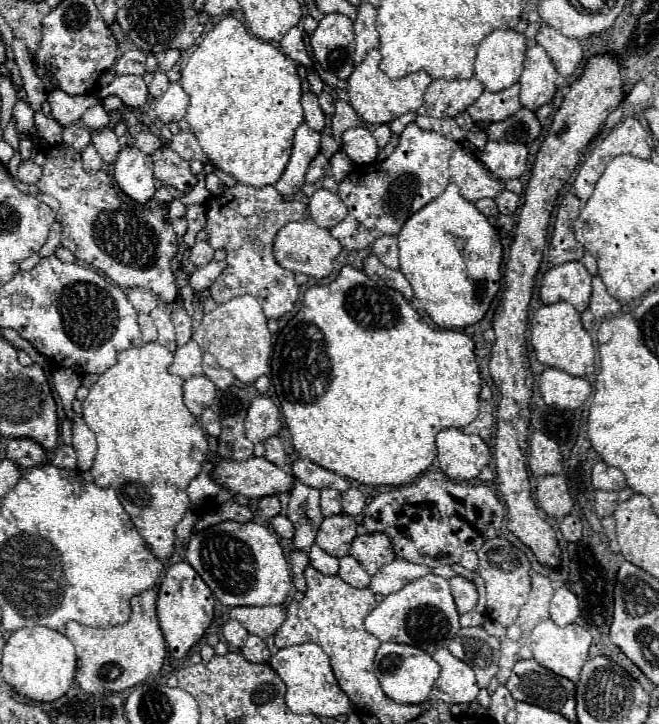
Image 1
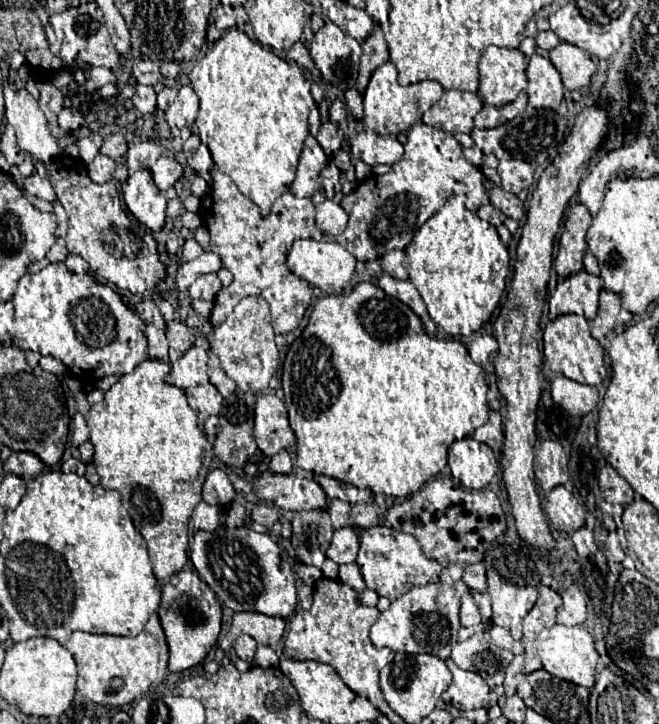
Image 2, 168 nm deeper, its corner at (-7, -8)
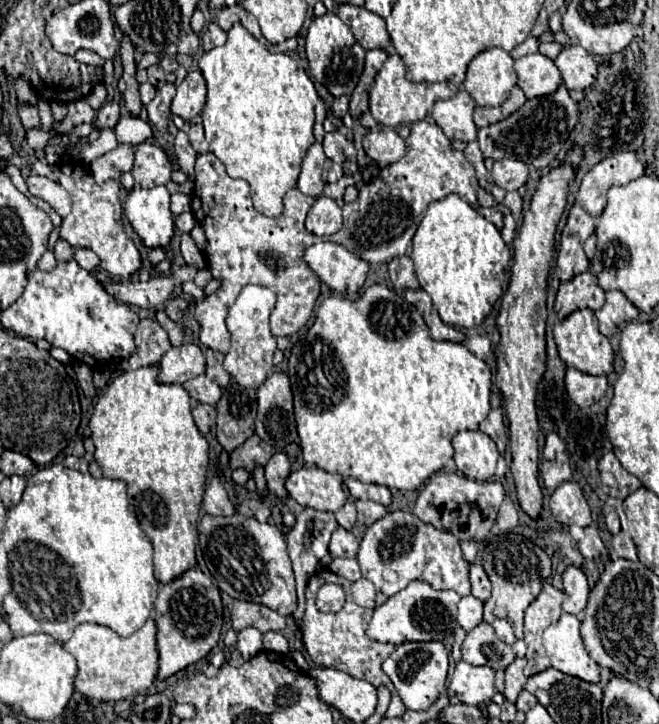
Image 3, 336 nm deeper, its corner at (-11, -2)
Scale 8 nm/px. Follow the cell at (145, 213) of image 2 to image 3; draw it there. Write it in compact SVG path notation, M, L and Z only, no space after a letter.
M134 185L124 213L146 247L168 247L174 235L174 215L170 213L170 193L164 185L150 189Z

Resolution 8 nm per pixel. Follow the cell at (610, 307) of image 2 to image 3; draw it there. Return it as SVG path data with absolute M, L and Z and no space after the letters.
M606 291L606 303L596 311L600 321L600 333L612 337L612 333L623 324L636 319L639 310L628 300L622 291Z

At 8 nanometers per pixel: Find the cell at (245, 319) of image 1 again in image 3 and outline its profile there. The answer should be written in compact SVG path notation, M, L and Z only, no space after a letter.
M246 285L236 303L228 311L228 331L232 337L230 351L224 359L224 369L236 379L238 385L258 389L266 377L275 371L273 355L276 351L276 337L270 333L270 313L276 305L276 295L262 285Z

